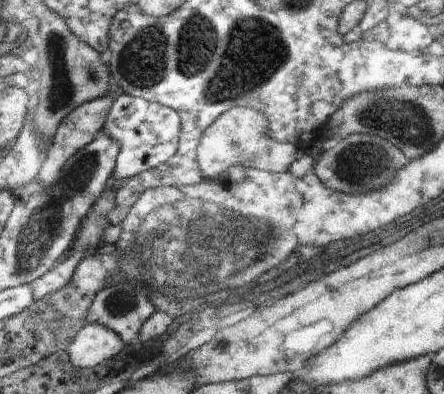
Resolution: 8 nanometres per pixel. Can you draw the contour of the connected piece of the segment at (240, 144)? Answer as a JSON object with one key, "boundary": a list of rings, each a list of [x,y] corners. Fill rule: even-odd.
{"boundary":[[[242,106],[228,109],[218,119],[208,125],[196,147],[196,163],[202,171],[204,178],[219,179],[232,165],[244,165],[244,167],[257,168],[271,173],[286,173],[290,167],[303,157],[307,149],[289,142],[274,141],[266,133],[266,115],[256,109]]]}

